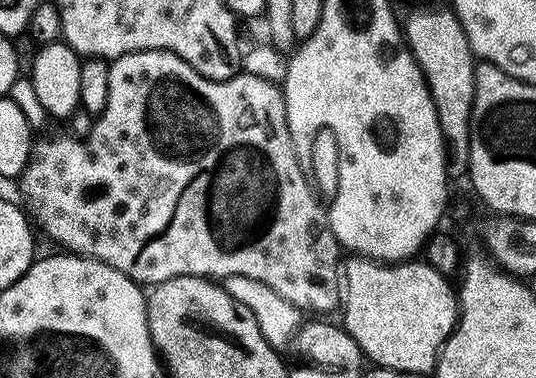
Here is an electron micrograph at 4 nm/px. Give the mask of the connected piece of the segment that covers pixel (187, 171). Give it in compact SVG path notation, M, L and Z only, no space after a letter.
M135 51L134 53L126 53L122 57L111 60L109 69L109 97L106 99L106 105L103 112L95 116L92 132L88 135L88 144L84 144L82 140L75 139L72 135L44 135L35 140L32 144L32 152L28 158L26 169L18 176L18 184L20 183L20 191L24 194L23 206L26 208L27 214L34 220L35 226L41 231L44 230L50 238L56 243L61 243L65 252L74 255L83 255L89 259L97 259L106 265L110 265L114 269L118 269L118 273L122 273L126 277L130 277L137 285L155 285L165 283L168 279L173 279L179 275L200 275L200 267L204 267L204 276L207 277L227 277L229 275L245 275L251 279L262 281L262 285L266 285L270 289L274 289L274 293L278 293L278 297L282 297L290 305L294 305L301 313L308 311L332 311L341 306L342 303L342 248L340 242L334 237L334 233L328 224L328 213L325 204L316 200L316 195L312 192L312 187L308 184L309 176L302 169L302 165L296 156L294 149L294 141L290 137L290 125L286 117L286 101L284 100L284 92L275 82L263 79L260 76L252 76L245 73L235 75L232 79L211 79L204 77L202 73L198 73L198 69L194 69L190 65L186 65L186 61L182 61L182 57L178 57L169 51Z

